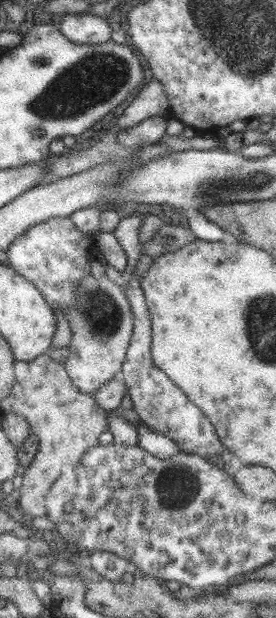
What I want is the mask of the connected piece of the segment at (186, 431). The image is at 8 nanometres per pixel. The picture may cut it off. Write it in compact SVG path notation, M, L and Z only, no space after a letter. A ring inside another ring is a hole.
M132 275L127 283L127 298L134 308L136 322L131 347L127 359L123 364L123 373L120 377L128 385L128 393L132 400L132 408L139 415L140 420L151 427L155 432L173 439L180 451L193 454L205 459L219 455L223 446L218 438L214 425L194 402L186 397L186 394L162 372L153 357L153 320L145 289L142 285L142 277Z

